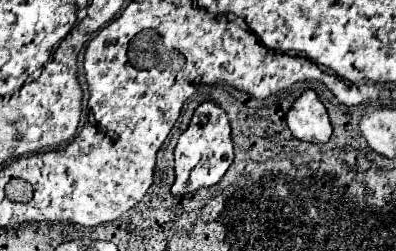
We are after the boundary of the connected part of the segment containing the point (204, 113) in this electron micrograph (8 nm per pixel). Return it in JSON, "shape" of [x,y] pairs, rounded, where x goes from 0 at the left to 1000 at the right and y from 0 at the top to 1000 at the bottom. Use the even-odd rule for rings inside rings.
{"shape":[[[515,406],[490,438],[480,502],[449,550],[439,637],[444,637],[444,725],[434,733],[432,765],[439,789],[490,773],[505,749],[540,741],[571,693],[576,661],[586,653],[586,558],[581,558],[581,494],[571,446],[540,414]]]}

